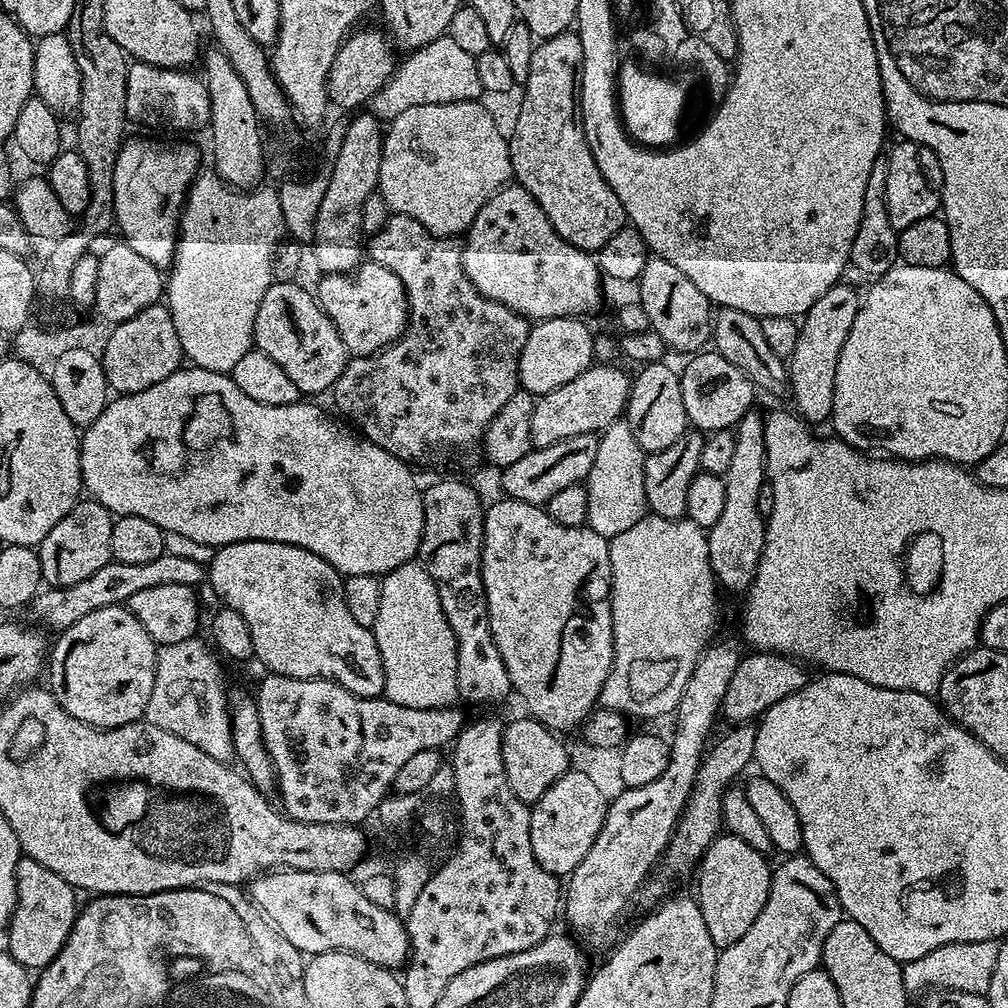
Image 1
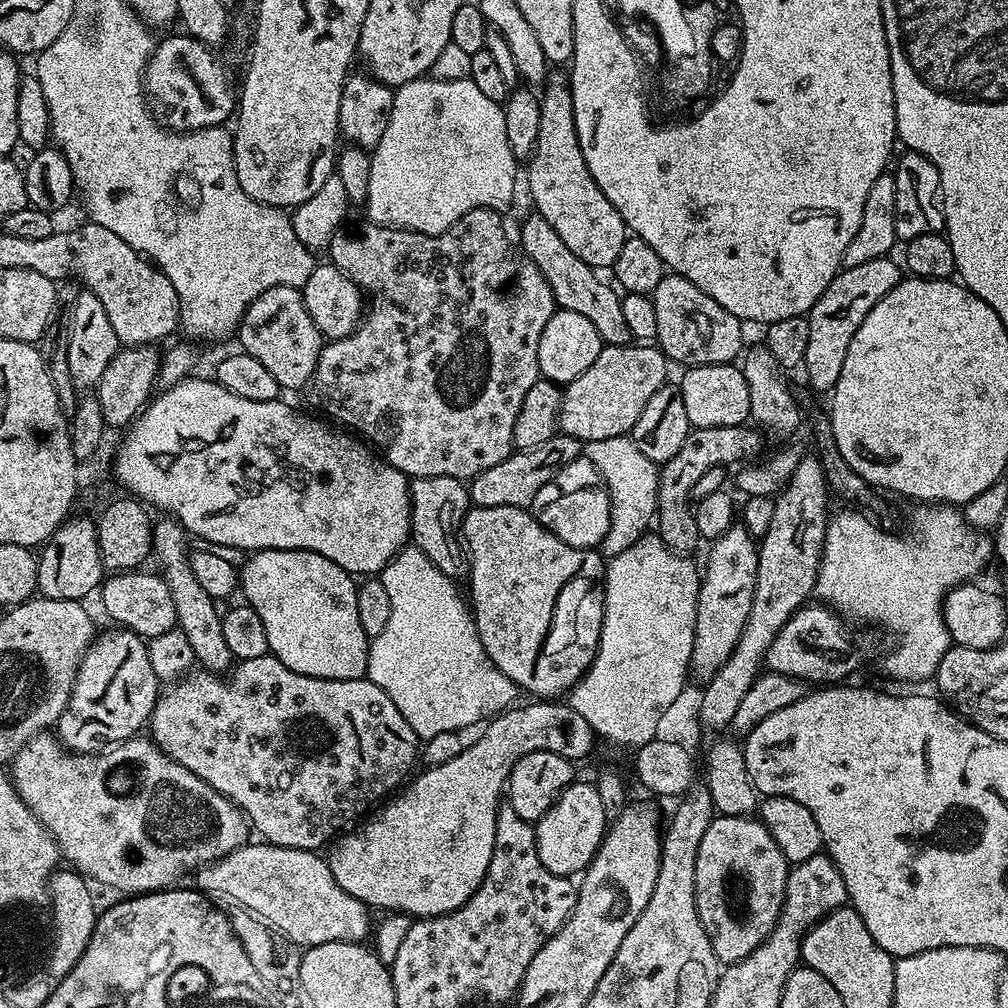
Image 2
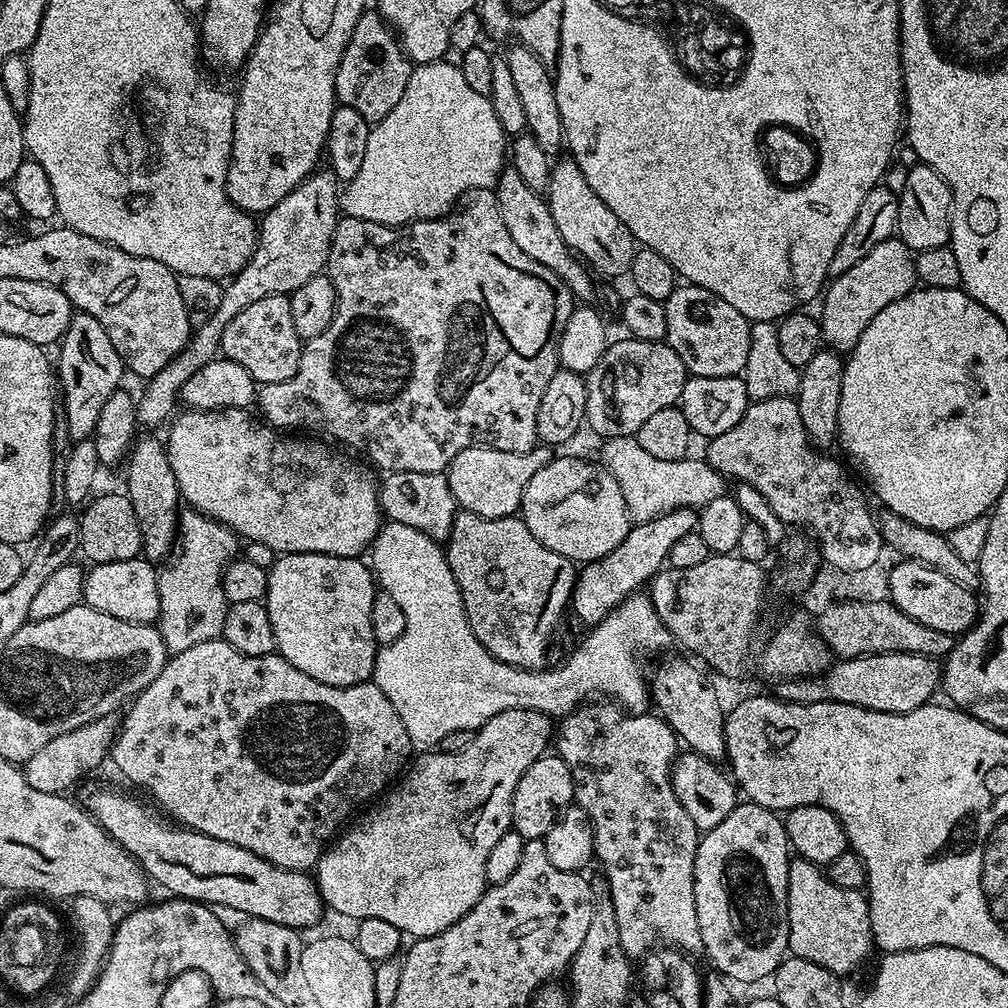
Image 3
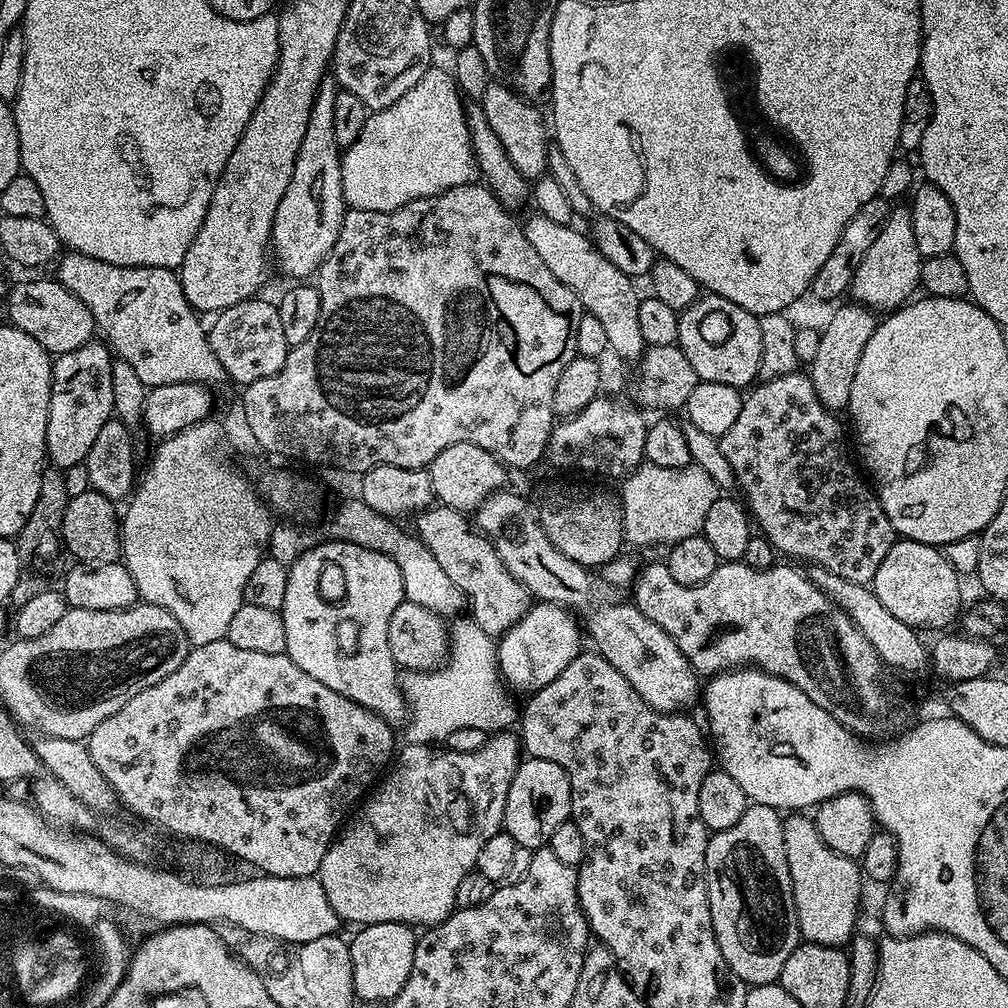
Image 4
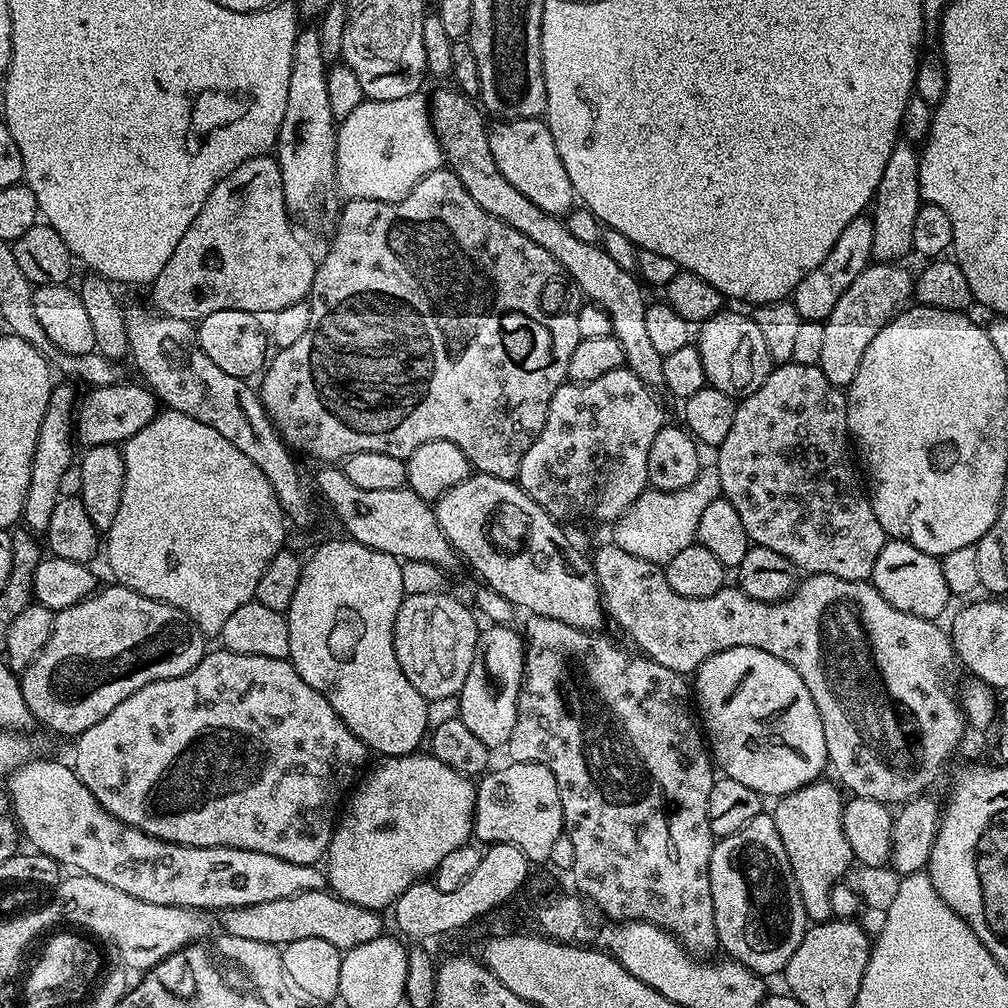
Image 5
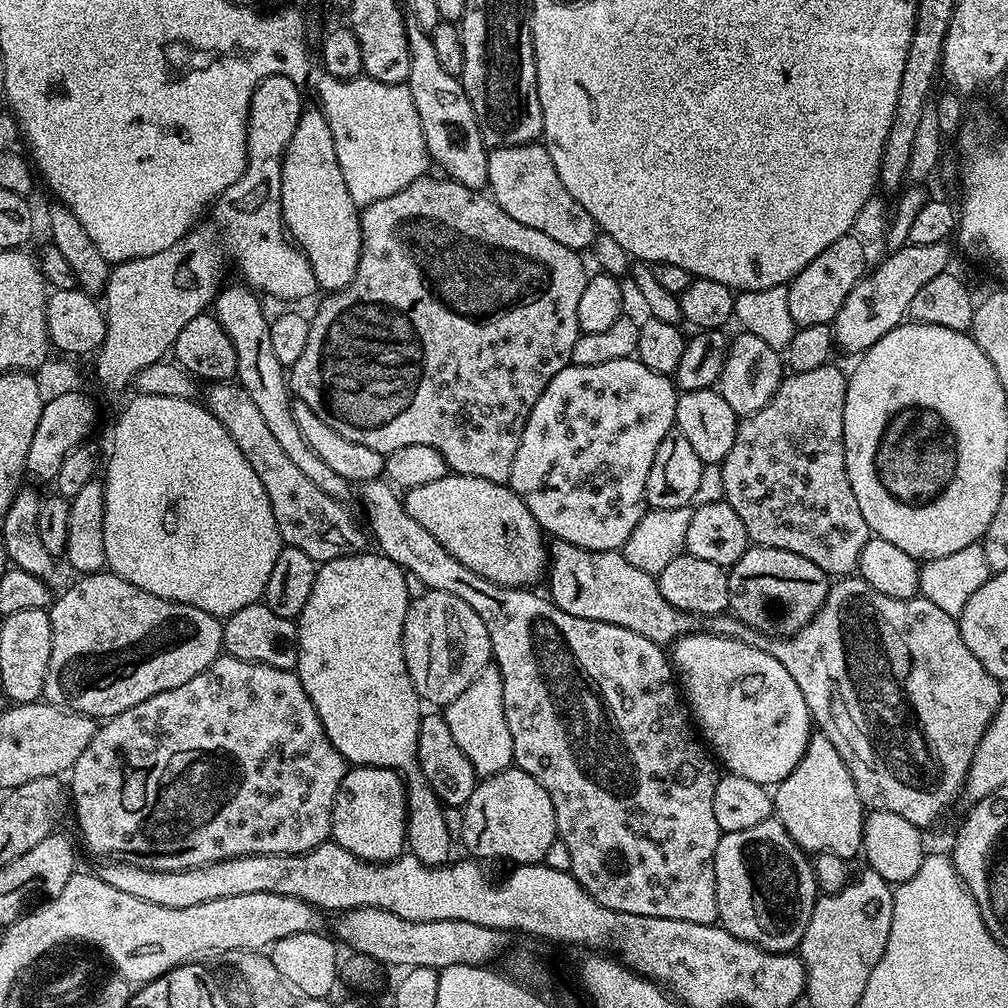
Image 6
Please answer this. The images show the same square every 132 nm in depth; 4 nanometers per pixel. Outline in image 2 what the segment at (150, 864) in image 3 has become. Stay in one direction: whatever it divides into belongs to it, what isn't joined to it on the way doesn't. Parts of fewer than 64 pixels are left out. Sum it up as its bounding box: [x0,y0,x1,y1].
[195,842,370,948]

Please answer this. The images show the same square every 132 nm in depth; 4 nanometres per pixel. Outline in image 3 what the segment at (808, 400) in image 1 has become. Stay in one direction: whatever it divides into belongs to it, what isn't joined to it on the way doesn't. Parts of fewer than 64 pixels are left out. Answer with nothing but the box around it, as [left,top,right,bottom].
[818,238,917,354]

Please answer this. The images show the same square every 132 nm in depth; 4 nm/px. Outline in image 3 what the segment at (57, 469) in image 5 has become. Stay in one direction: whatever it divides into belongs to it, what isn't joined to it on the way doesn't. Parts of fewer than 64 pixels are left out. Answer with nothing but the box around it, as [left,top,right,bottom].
[58,312,126,441]

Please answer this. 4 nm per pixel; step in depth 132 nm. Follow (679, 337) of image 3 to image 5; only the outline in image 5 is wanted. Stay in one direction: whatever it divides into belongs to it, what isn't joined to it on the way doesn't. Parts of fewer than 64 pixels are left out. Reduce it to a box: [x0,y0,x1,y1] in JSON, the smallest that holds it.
[694,310,774,398]

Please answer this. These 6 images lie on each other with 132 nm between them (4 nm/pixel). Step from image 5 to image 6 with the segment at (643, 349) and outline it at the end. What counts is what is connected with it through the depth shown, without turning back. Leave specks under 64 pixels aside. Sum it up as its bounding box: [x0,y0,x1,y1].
[407,22,488,190]

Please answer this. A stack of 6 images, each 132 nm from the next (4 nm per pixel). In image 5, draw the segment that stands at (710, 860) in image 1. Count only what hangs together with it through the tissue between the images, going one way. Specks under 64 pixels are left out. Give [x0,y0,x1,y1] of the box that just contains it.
[710,814,810,978]

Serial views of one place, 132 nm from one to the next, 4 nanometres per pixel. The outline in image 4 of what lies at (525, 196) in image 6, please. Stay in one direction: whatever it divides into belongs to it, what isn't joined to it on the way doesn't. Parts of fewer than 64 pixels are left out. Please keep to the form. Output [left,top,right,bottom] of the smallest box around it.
[480,82,550,178]

